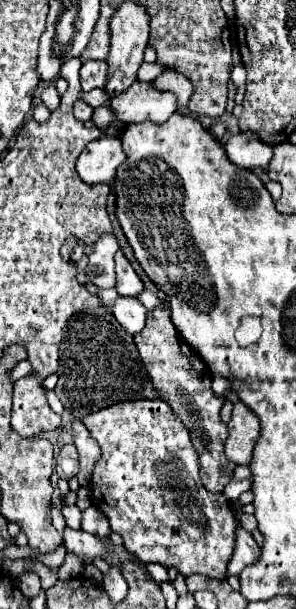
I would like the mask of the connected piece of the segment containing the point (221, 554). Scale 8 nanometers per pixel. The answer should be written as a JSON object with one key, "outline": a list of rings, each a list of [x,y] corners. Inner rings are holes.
{"outline":[[[128,400],[92,412],[90,416],[84,416],[82,422],[100,444],[100,460],[94,464],[90,478],[92,506],[108,516],[112,530],[124,538],[126,550],[142,564],[158,562],[162,566],[176,566],[184,576],[204,574],[208,578],[226,578],[226,566],[236,540],[236,518],[224,494],[212,494],[200,486],[198,452],[190,440],[188,428],[174,416],[172,408],[168,408],[164,400]],[[180,480],[182,510],[172,510],[168,494],[180,494]]]}

